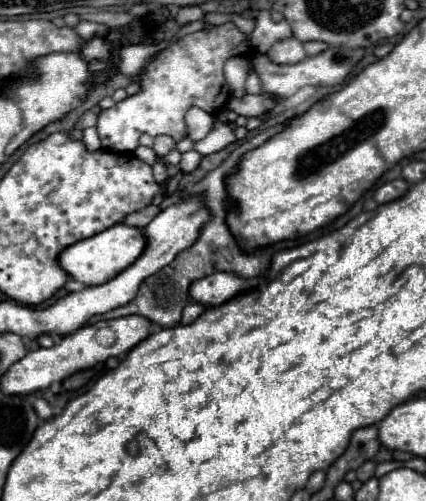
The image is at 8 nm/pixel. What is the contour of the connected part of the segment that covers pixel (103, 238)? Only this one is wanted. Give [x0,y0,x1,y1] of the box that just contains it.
[60,224,146,286]

